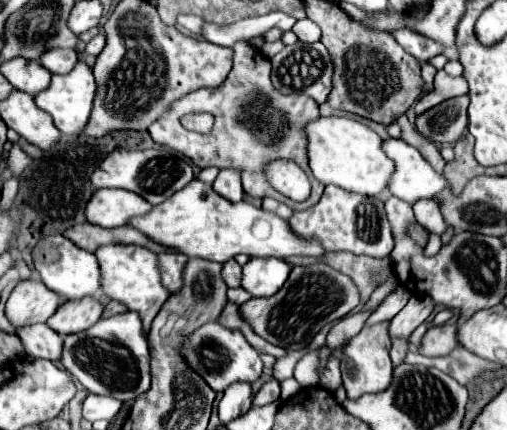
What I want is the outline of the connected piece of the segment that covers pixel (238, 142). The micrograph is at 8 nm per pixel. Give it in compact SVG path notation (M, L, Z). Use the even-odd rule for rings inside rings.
M235 43L233 51L235 51L233 69L229 77L223 81L223 85L219 85L217 89L209 89L209 87L197 89L181 97L179 101L175 101L171 109L149 127L151 139L157 145L165 145L189 157L201 169L203 167L219 167L219 169L237 167L243 171L243 191L249 197L263 199L271 195L273 199L279 199L293 211L305 211L321 199L323 189L325 189L325 185L319 183L309 169L307 149L305 149L307 141L303 133L305 123L319 117L319 105L303 93L283 95L275 91L269 77L271 63L261 51L255 51L247 43ZM187 113L211 113L215 117L213 131L209 135L201 135L201 133L193 133L185 129L179 119L181 115L187 115ZM273 159L291 159L307 173L313 187L313 193L307 201L295 203L283 197L281 193L277 193L275 189L271 189L271 185L267 183L263 175L263 165Z

